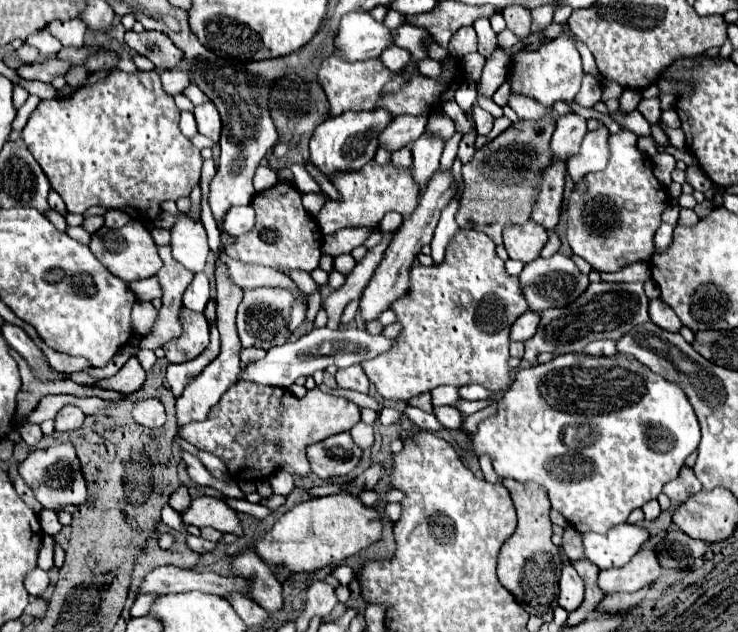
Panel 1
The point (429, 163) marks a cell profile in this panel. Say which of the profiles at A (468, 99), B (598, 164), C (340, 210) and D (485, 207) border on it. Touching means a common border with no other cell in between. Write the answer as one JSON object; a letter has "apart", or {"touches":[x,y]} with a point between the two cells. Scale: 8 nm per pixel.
{"A":"apart","B":"apart","C":{"touches":[415,180]},"D":"apart"}

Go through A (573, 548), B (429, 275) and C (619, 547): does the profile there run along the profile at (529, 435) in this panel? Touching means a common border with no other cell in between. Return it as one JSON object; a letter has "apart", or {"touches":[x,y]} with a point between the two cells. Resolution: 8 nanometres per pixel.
{"A":{"touches":[575,528]},"B":{"touches":[509,385]},"C":{"touches":[606,532]}}

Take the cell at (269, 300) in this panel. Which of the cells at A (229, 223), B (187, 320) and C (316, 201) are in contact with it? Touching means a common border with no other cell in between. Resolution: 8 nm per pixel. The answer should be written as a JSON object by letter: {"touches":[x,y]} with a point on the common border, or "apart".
{"A":"apart","B":"apart","C":"apart"}

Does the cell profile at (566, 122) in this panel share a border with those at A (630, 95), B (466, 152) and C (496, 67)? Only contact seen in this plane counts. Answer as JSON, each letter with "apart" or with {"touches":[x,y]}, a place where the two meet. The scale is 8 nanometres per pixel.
{"A":"apart","B":"apart","C":"apart"}

